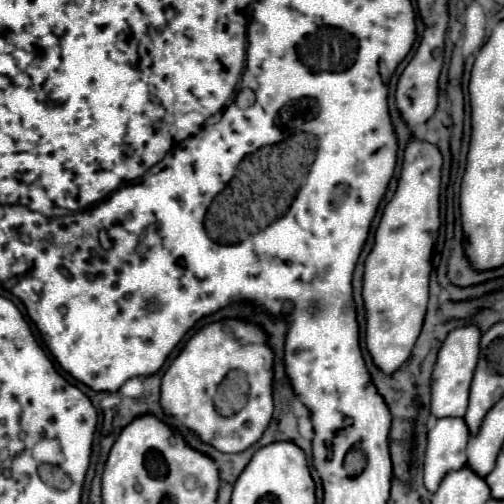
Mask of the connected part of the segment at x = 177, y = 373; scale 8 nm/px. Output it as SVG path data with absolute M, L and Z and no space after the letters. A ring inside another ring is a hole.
M221 320L195 332L183 346L163 376L161 406L167 414L179 418L197 436L221 452L243 452L257 442L273 416L273 362L275 352L267 344L267 332L259 324L245 320ZM229 370L243 370L249 380L249 402L233 416L221 416L215 410L213 396Z

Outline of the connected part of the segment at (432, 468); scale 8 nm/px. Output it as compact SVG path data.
M439 418L429 430L425 452L425 486L429 492L437 490L445 472L467 464L467 440L469 428L463 418Z

